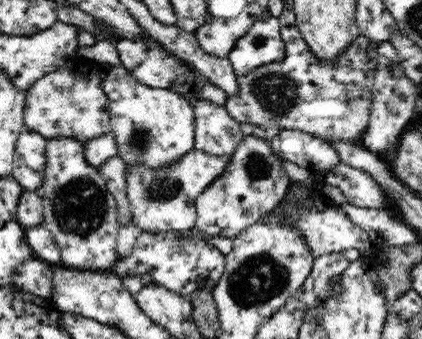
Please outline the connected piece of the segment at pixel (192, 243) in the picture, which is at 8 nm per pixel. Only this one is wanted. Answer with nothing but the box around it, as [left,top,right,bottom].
[112,229,225,297]

